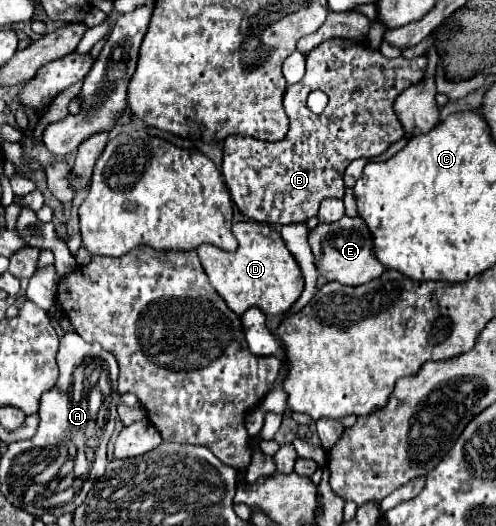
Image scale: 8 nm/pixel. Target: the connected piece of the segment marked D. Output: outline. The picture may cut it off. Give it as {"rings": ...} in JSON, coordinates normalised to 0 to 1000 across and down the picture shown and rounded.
{"rings":[[[474,422],[470,445],[482,460],[474,479],[458,479],[425,464],[405,464],[397,471],[429,548],[474,597],[490,597],[506,582],[522,582],[538,601],[571,601],[611,555],[611,525],[599,494],[579,475],[567,445],[546,430],[530,430],[522,422]]]}

